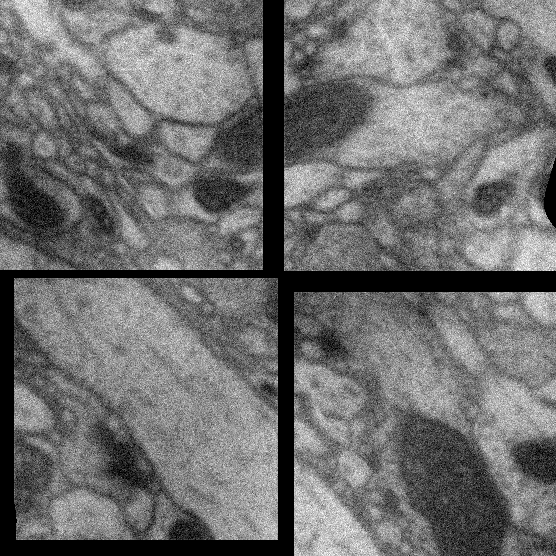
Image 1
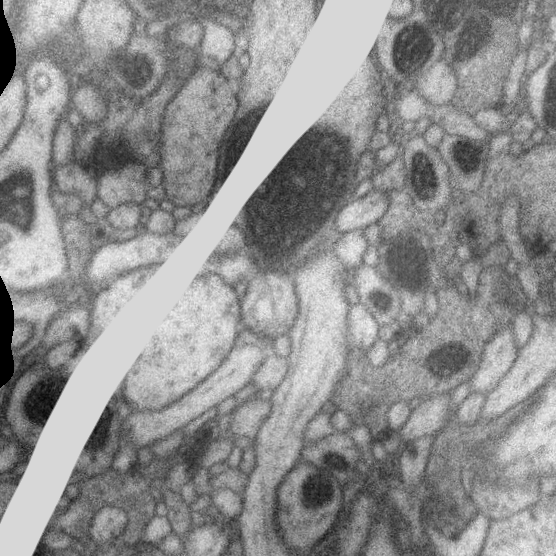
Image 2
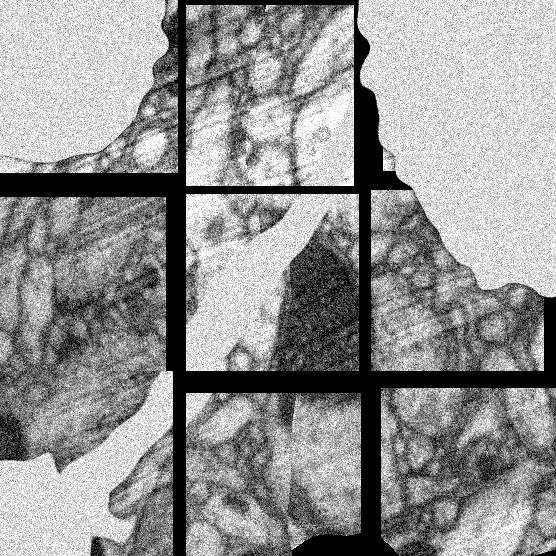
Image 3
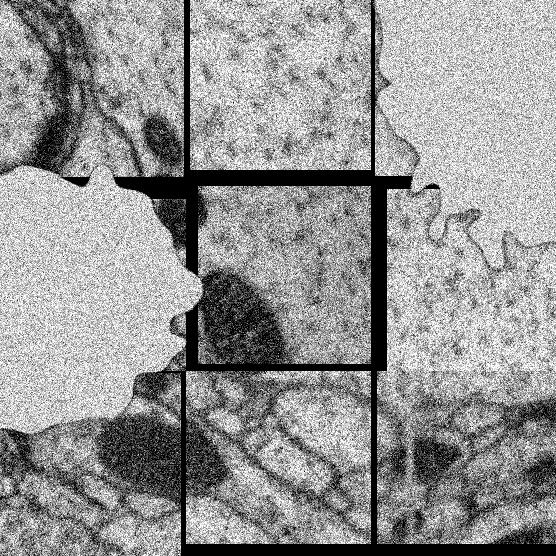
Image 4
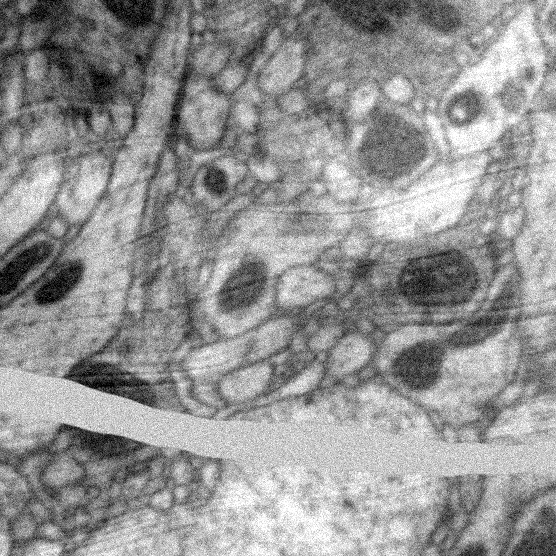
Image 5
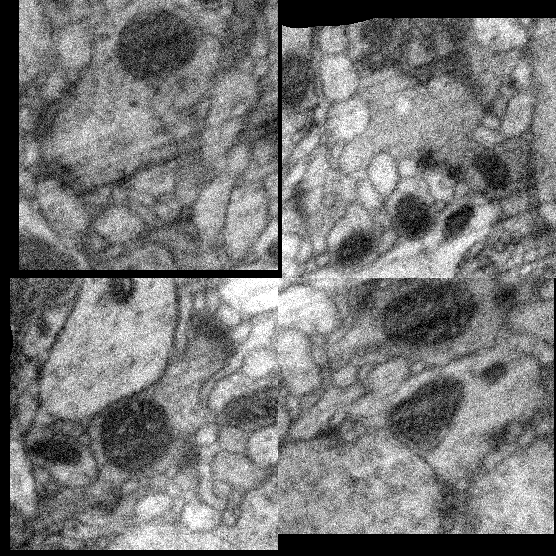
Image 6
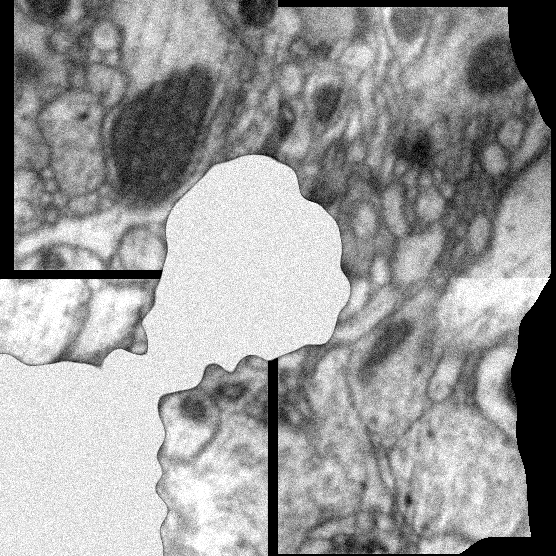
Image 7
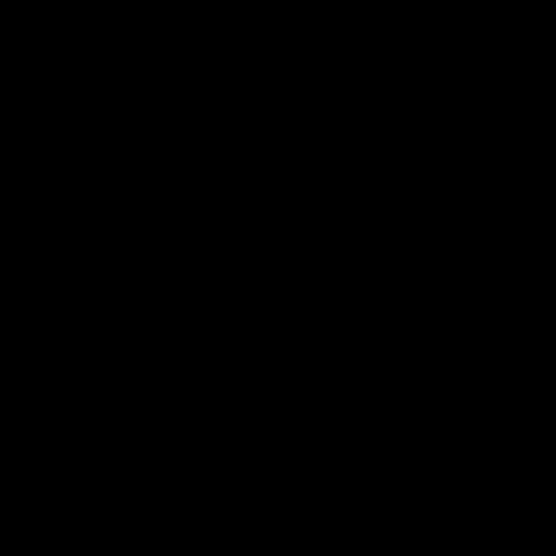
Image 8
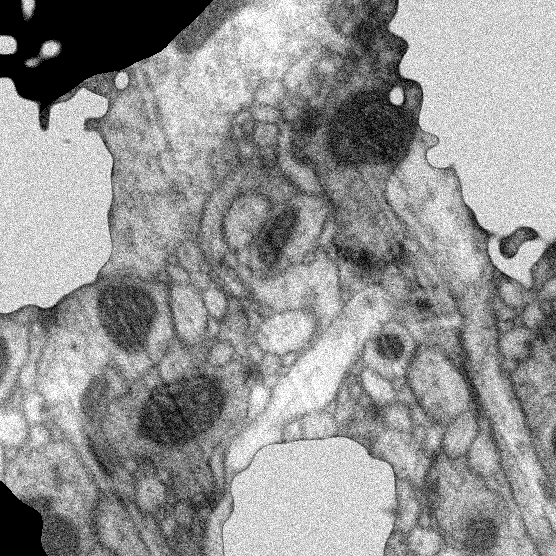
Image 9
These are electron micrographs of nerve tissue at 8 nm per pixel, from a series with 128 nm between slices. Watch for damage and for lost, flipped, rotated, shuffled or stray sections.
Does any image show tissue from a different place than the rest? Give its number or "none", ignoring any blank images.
4

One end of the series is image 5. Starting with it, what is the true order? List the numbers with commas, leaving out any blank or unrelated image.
5, 9, 6, 7, 2, 3, 1

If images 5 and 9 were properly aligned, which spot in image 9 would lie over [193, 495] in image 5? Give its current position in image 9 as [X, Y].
[245, 116]

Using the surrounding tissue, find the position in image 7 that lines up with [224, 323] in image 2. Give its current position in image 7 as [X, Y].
[80, 292]

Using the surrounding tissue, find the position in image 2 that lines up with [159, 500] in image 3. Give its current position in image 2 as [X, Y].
[474, 113]

